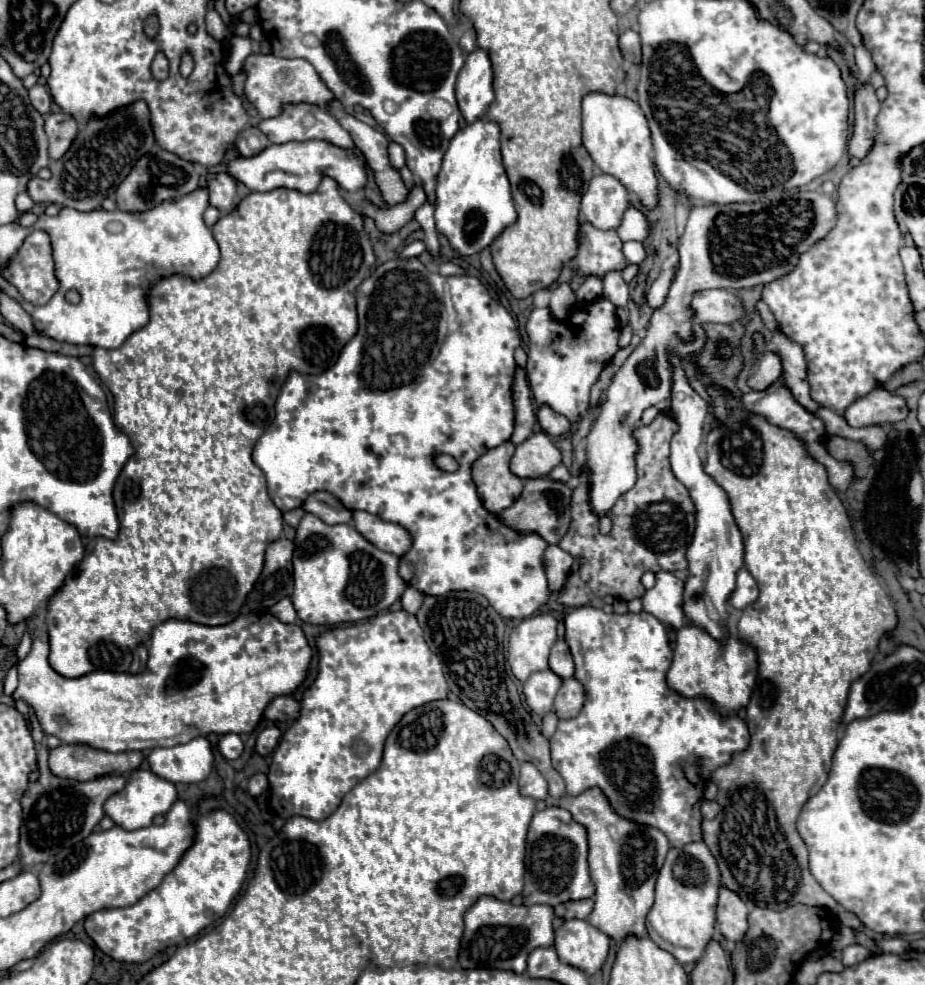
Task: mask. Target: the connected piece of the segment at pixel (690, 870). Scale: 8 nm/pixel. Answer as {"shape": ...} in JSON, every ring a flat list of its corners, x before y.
{"shape":[[704,842,670,848,656,880,656,902,646,918,648,936,680,964,694,964,714,938,714,914,720,874,714,856]]}

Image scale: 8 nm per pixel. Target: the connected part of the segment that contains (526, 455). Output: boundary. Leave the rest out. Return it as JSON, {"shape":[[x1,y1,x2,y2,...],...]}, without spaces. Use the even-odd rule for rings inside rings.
{"shape":[[536,432,526,442,516,446,510,470,520,478,538,478,550,474,550,470,560,462,560,450,544,432]]}

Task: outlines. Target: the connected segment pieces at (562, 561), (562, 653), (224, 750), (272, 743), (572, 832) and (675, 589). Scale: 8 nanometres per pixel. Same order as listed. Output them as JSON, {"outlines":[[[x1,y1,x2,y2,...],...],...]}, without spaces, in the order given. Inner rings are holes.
{"outlines":[[[550,544,546,548,546,552,544,552,544,570,546,570,550,590,558,592,562,588,572,562,574,562,572,556,568,552,564,552,560,546]],[[556,640,550,652,550,670,556,672,560,678,572,678,574,676,574,662,570,648,564,640]],[[226,734,220,744,218,744,218,750,220,754,226,758,226,760,234,760,242,754,244,750,244,744,242,744,242,738,238,734]],[[268,726,268,728,264,728,264,730,260,732,258,740,256,740,256,752,262,754,262,756,270,754,270,752,276,748,278,738,280,738,278,726]],[[550,806,542,812,536,812,530,822,526,850,526,884,522,896,526,906,558,906,568,900,584,900,594,896,594,882,588,872,586,828,574,822,572,814,560,806]],[[656,572,654,588,644,594,644,612,678,630,686,624,686,616,682,610,682,590,682,580,670,576,670,572]]]}

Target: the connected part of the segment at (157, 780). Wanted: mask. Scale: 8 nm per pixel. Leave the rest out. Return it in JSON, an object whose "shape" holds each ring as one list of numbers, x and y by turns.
{"shape":[[134,770,128,780,126,780,126,786,122,792,118,794,112,794,106,804,104,804,104,812,122,828,126,830,138,830,138,828,144,828,144,826,150,826,154,816,158,814,166,814,168,808,172,806,172,802,178,798,178,792,176,792,176,786,170,782,170,780,164,780,160,776,156,776,154,772,150,770]]}

